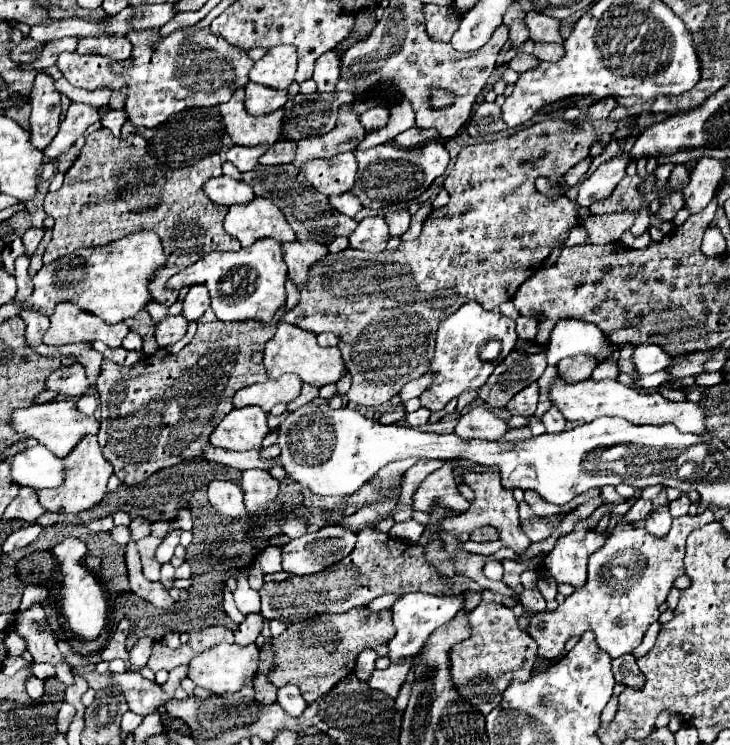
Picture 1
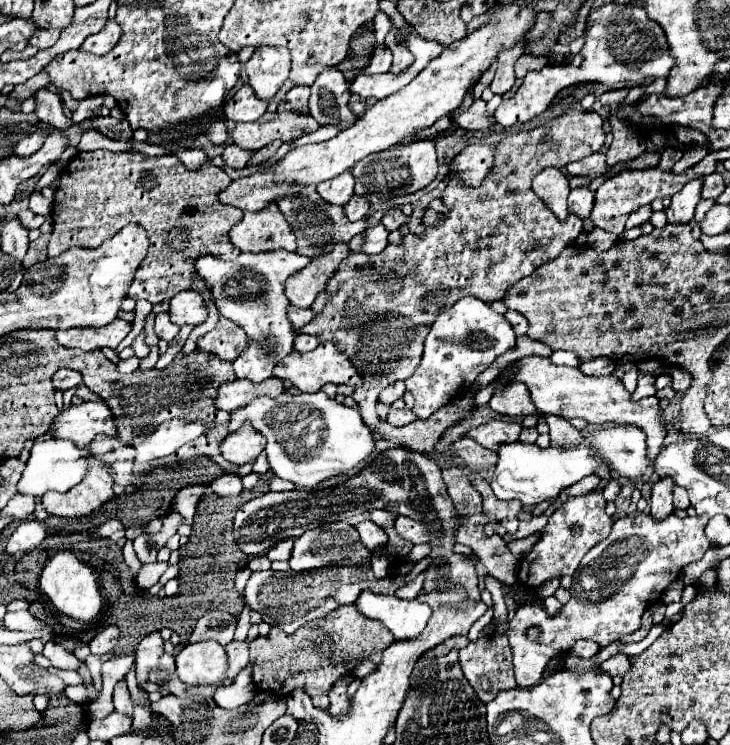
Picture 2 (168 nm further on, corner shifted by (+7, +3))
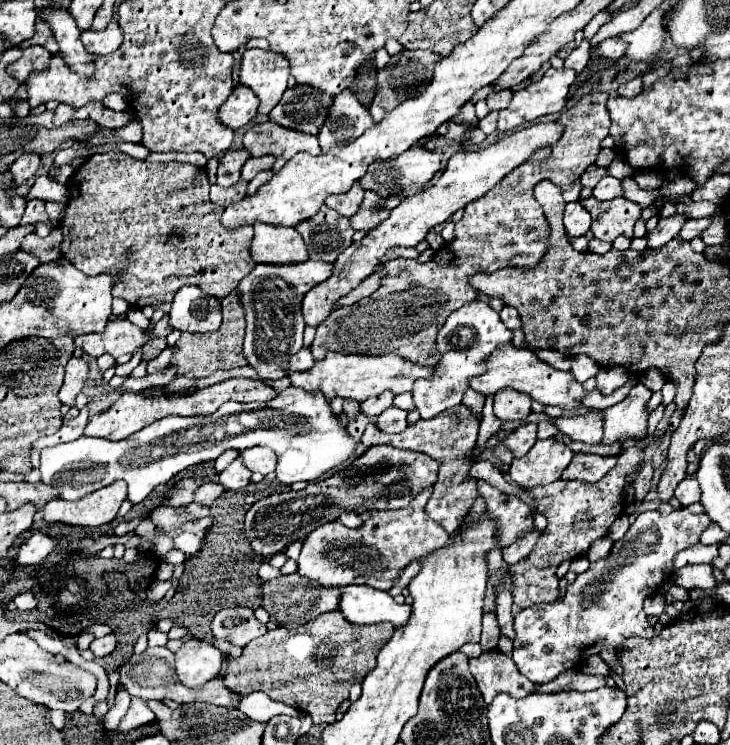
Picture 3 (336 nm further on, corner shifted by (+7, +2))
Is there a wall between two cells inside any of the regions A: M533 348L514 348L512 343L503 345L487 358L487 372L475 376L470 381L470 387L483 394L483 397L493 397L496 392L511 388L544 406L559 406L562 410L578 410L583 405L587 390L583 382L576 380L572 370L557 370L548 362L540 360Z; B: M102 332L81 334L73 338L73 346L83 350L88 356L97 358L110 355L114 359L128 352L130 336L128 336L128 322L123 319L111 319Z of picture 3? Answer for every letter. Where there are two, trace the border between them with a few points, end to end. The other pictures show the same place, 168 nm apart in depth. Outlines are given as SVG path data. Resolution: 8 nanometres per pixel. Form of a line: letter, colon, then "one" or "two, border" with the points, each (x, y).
A: one
B: one

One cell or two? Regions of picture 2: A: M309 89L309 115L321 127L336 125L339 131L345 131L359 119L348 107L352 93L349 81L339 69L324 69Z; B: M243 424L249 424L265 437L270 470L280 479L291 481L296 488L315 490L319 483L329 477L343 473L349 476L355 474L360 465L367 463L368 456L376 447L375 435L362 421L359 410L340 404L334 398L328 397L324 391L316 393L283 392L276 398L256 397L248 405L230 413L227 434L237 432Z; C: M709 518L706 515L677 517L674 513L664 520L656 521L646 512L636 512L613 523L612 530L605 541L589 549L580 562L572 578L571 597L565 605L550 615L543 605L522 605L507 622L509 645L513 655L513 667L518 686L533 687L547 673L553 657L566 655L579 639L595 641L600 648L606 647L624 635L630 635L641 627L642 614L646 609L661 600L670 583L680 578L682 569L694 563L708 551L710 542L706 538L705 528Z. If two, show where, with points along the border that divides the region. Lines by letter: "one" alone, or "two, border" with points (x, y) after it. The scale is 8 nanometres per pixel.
A: one
B: one
C: one

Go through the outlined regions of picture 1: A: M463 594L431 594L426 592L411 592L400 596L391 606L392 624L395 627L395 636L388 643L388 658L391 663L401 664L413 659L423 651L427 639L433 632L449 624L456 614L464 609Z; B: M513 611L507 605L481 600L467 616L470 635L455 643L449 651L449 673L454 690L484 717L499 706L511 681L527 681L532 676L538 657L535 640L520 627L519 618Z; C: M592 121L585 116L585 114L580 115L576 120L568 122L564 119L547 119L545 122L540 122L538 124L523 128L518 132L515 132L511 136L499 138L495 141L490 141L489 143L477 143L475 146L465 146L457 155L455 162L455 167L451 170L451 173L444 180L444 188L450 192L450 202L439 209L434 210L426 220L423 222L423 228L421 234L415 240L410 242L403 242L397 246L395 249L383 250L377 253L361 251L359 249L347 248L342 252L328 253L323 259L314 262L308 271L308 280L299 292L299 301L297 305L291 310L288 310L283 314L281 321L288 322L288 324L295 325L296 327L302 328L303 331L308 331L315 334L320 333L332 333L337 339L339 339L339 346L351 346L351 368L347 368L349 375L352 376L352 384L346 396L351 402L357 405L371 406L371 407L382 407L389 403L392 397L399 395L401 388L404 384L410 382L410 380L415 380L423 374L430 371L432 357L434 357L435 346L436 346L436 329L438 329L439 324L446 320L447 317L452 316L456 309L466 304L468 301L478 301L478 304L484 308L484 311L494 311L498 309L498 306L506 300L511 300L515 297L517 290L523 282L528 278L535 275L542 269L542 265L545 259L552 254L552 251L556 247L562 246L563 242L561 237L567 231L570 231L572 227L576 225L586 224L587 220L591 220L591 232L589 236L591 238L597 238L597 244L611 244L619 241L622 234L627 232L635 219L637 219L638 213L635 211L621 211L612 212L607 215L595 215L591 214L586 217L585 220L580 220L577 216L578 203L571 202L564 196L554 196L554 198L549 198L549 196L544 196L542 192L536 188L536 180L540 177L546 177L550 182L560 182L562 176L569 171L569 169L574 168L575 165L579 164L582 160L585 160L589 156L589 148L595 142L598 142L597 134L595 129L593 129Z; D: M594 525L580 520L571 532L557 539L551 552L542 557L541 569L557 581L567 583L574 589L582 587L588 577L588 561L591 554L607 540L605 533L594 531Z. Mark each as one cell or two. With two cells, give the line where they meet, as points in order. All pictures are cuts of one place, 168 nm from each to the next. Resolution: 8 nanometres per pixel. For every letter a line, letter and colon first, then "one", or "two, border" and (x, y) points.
A: one
B: one
C: one
D: one

